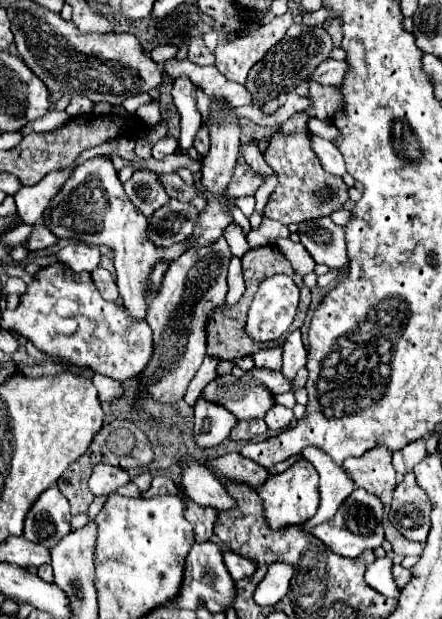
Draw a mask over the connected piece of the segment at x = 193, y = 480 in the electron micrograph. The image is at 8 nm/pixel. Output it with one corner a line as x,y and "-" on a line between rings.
184,458
182,488
200,506
210,506
216,510
236,508
236,500
218,482
218,478
212,472
208,472
208,468
190,458

